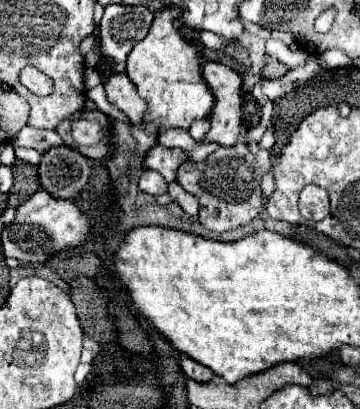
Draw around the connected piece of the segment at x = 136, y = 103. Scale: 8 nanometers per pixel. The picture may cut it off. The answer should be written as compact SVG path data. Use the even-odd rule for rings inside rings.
M112 74L106 80L106 98L114 108L124 112L132 124L138 124L146 112L146 102L138 96L126 74Z

